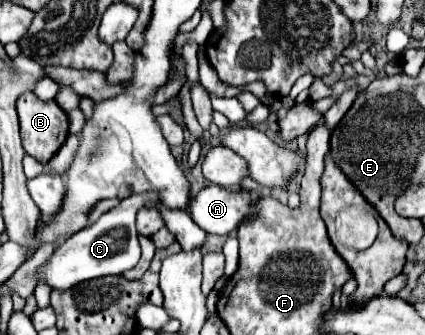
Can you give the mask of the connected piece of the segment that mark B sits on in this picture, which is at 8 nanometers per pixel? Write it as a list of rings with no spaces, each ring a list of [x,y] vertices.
[[[34,93],[18,99],[20,135],[28,155],[48,163],[68,137],[68,117],[56,101],[40,101]]]

